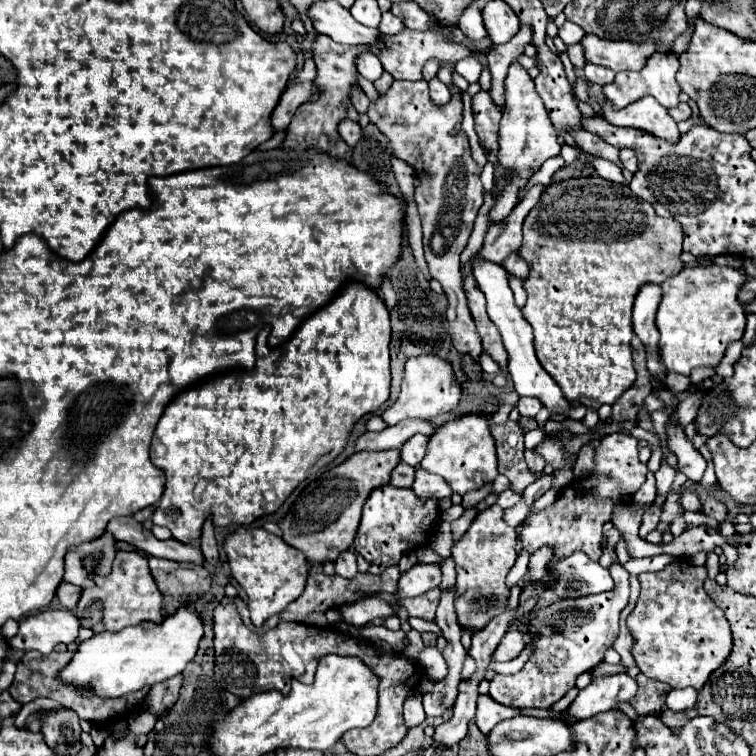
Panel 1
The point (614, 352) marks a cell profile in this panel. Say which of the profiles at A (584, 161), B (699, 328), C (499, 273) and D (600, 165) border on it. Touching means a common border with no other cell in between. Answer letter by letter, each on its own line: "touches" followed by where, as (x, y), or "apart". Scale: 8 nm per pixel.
A: touches (572, 178)
B: touches (672, 276)
C: touches (538, 358)
D: touches (611, 181)

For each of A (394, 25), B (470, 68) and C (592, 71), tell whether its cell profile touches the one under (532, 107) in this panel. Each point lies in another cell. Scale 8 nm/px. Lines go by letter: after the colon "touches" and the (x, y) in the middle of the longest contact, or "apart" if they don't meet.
A: apart
B: apart
C: apart

